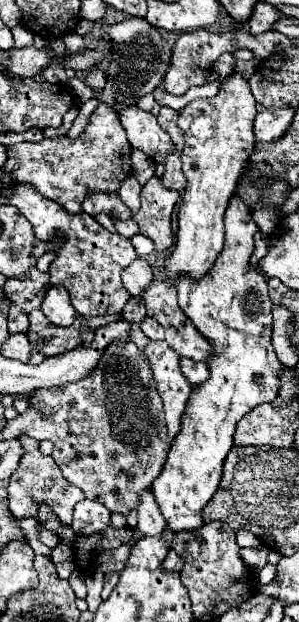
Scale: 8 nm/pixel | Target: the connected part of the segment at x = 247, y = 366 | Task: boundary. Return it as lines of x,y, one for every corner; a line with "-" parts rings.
245,166
243,178
229,200
225,212
225,246
213,268
199,282
191,282
187,276
177,282
181,310
215,344
217,356
207,360
211,378
203,386
195,386
183,416
183,428
173,440
167,462
151,486
171,532
187,532
203,526
201,508
219,488
225,456
233,448
235,424
253,406
275,400
279,392
277,372
281,370
281,362
271,346
273,302
269,300
263,272
249,264
255,250
253,236
259,232
251,214
253,206
263,198
259,180
251,180
251,174
253,168

